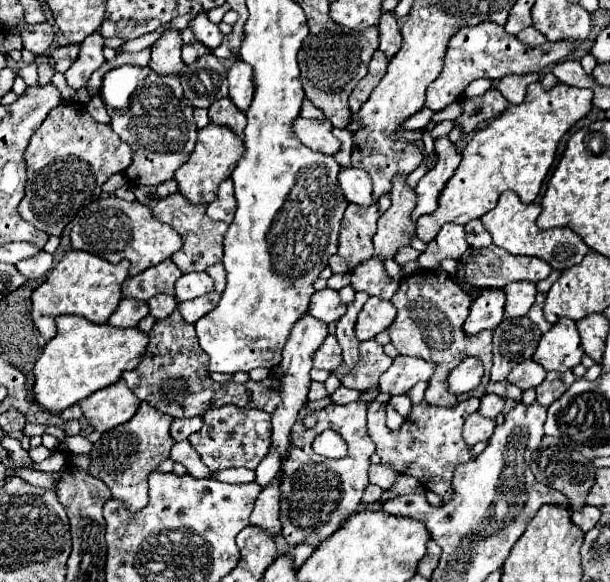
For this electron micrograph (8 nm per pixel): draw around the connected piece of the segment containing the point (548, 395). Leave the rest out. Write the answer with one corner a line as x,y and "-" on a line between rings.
577,365
577,367
573,367
573,369
565,371
565,373
549,371
545,381
537,387
537,403
549,407
549,403
553,403
553,399
559,399
573,381
577,381
577,379
581,379
585,375
585,371
587,369
583,365

